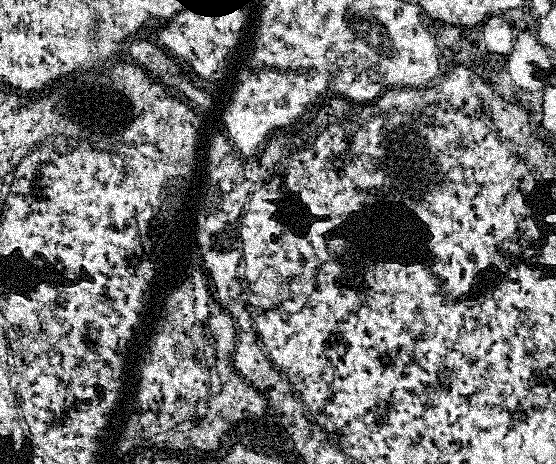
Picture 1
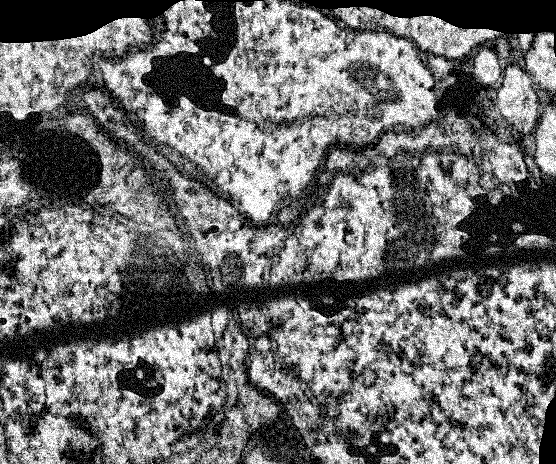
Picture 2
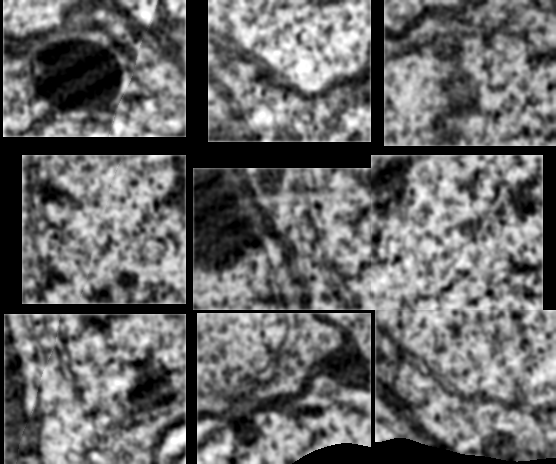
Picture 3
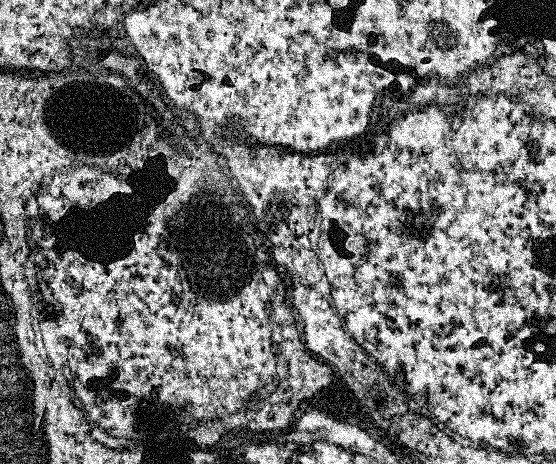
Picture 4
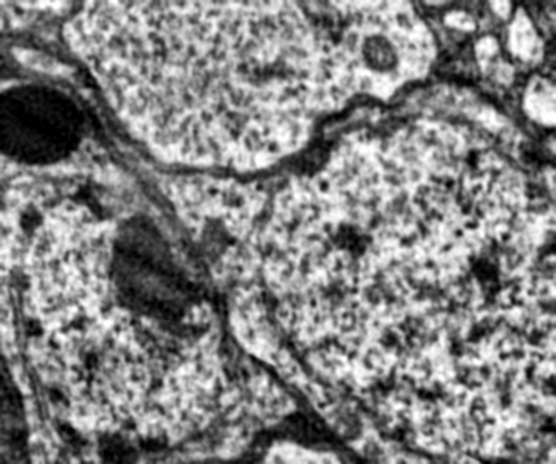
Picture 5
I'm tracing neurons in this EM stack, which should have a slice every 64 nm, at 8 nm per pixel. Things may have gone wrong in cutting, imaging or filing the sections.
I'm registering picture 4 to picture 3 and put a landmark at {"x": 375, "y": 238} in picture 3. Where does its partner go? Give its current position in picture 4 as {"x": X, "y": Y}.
{"x": 399, "y": 285}

